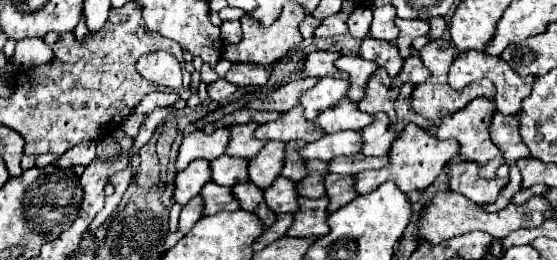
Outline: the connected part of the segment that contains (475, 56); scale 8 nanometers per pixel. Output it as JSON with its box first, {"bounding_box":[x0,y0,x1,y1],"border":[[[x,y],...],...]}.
{"bounding_box":[448,50,534,114],"border":[[[468,50],[468,52],[460,52],[452,66],[450,66],[450,72],[448,72],[448,84],[454,88],[454,90],[462,90],[466,88],[468,84],[476,82],[476,80],[482,80],[482,78],[488,78],[492,80],[492,84],[496,86],[496,108],[502,112],[502,114],[518,114],[522,110],[522,100],[530,96],[530,90],[532,90],[532,84],[534,84],[534,76],[526,76],[526,78],[520,78],[502,58],[490,58],[478,50]]]}

